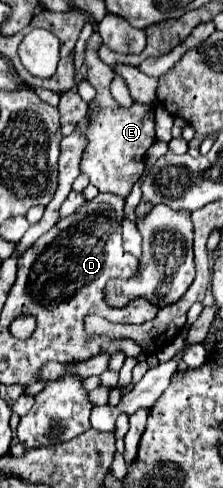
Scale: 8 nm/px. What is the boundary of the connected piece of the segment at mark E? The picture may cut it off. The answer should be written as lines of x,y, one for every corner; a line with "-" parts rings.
91,35
85,51
85,63
89,65
87,81
95,87
97,97
89,103
89,127
87,127
87,149
81,161
81,173
89,177
89,181
101,191
126,198
131,192
133,183
143,173
143,157
145,151
155,141
153,129
153,107
133,103
131,107
119,107
110,93
110,83
114,77
111,67
99,61
97,49
101,45
99,35

